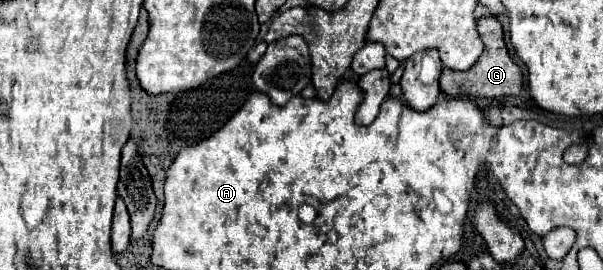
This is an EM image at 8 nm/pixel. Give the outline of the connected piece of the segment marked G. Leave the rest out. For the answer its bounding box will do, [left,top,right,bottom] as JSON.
[440,16,522,98]

